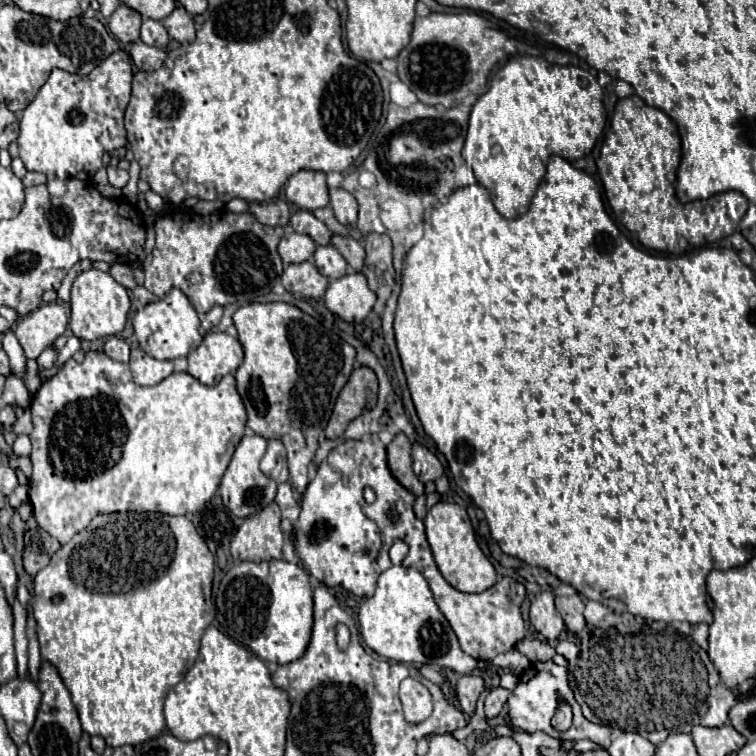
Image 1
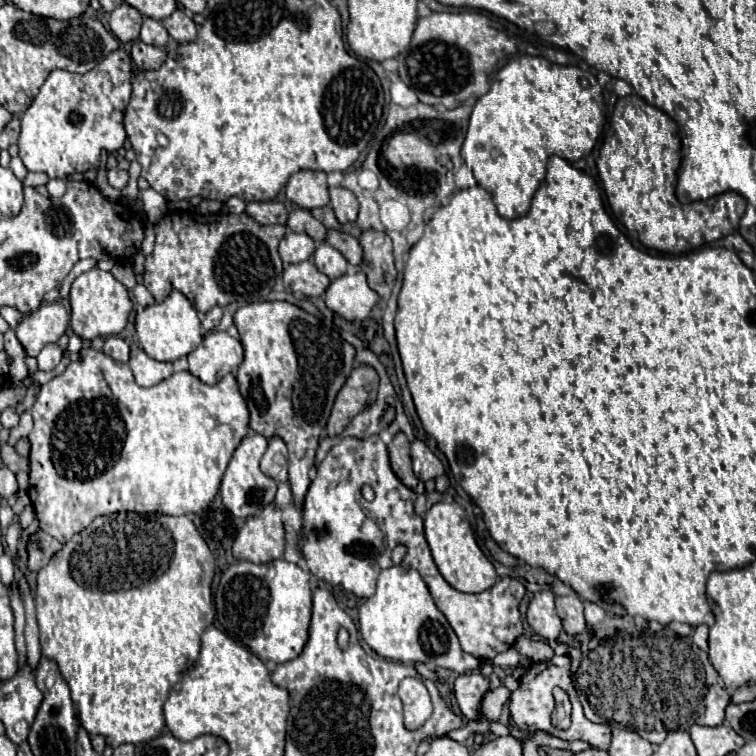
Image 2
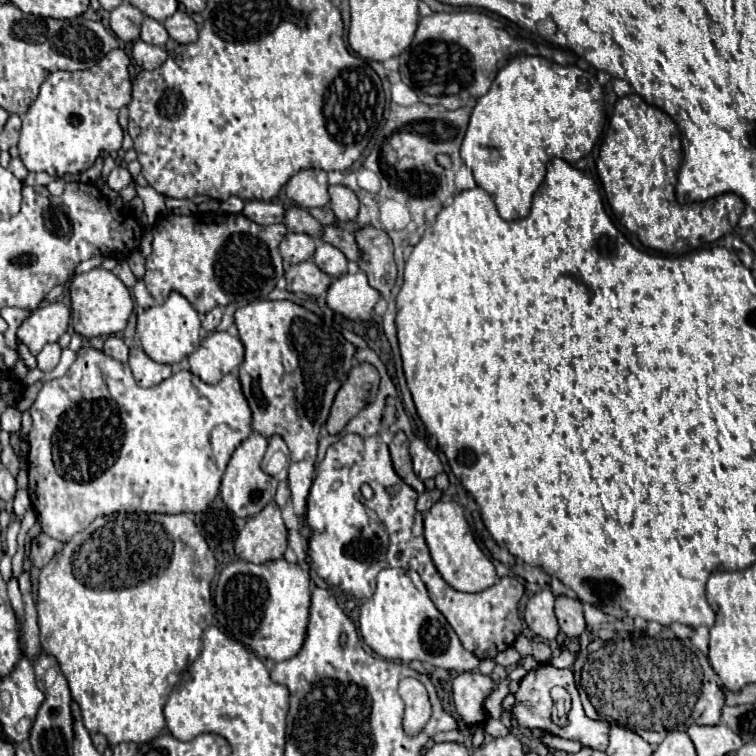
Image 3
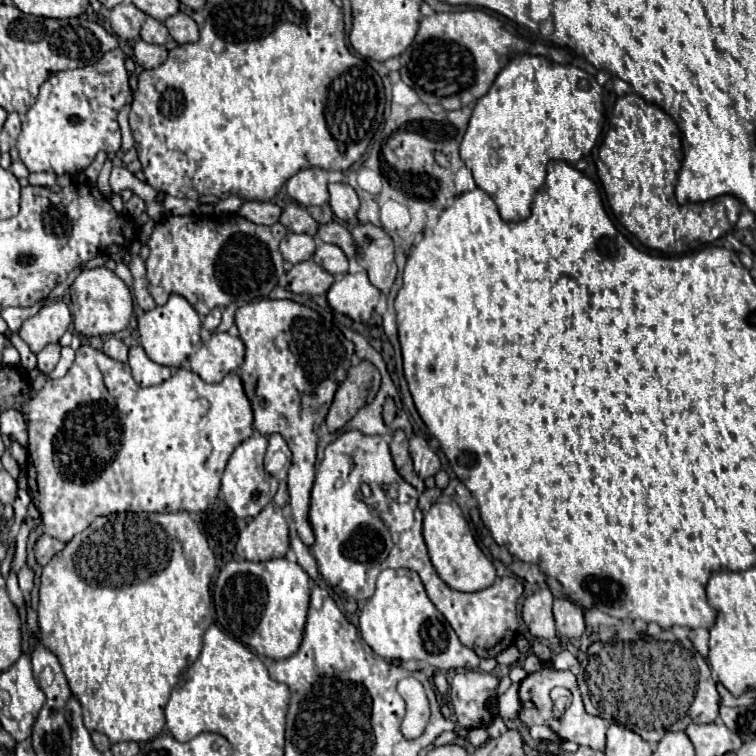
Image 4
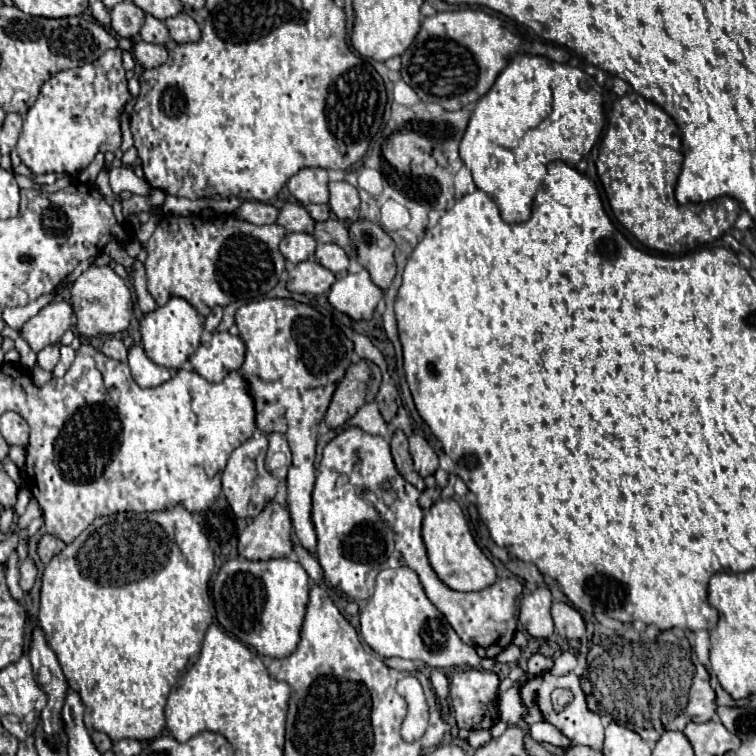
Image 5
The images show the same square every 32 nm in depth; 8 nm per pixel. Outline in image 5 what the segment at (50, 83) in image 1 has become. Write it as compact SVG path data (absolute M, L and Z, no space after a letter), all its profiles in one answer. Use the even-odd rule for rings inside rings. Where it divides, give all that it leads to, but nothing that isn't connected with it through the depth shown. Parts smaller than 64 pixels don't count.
M108 50L100 60L76 70L62 70L40 90L34 106L28 110L18 138L18 156L34 174L84 170L98 152L114 152L122 144L120 108L130 102L126 70L122 68L122 50Z

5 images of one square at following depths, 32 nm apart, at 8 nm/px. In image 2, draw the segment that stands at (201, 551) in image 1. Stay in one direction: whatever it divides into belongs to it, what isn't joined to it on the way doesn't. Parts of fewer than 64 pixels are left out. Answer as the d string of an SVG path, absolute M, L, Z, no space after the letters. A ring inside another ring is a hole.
M120 512L110 516L98 516L88 528L78 532L70 542L64 544L56 556L52 556L50 564L38 572L38 588L36 588L36 612L40 626L40 646L42 654L54 660L60 668L60 674L70 686L72 702L78 708L80 724L86 728L90 736L102 734L106 742L116 748L120 744L140 744L156 738L164 730L164 714L162 706L168 698L172 686L182 678L182 672L188 670L196 656L200 654L200 636L206 626L215 619L212 598L212 581L216 572L214 554L198 534L196 526L188 516L166 516L166 514L136 514L136 512Z

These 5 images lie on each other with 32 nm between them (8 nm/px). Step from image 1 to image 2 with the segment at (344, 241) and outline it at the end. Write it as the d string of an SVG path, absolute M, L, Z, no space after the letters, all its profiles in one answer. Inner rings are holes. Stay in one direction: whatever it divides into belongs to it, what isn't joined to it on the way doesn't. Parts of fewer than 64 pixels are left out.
M328 230L326 242L330 246L334 246L336 250L340 250L350 264L358 266L362 262L362 246L358 244L358 240L352 234L340 232L340 230Z

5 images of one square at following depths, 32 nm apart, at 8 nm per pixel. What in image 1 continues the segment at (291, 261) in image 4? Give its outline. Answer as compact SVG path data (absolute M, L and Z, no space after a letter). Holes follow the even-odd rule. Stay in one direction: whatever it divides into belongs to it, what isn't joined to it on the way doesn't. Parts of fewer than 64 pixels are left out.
M288 230L284 234L284 238L280 240L278 246L278 254L282 258L283 264L298 264L298 262L306 262L312 258L316 250L316 242L310 236L298 234Z

